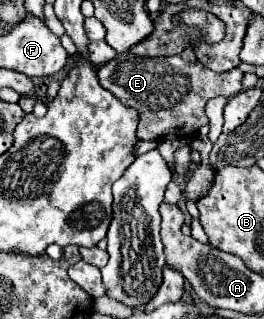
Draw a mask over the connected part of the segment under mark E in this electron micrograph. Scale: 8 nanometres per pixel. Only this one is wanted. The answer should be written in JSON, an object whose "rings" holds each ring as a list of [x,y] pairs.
{"rings":[[[192,49],[174,57],[138,57],[134,53],[122,53],[112,61],[98,67],[98,79],[104,89],[110,89],[124,105],[138,109],[140,121],[136,137],[142,139],[160,139],[166,135],[188,137],[198,133],[206,125],[204,107],[212,97],[234,97],[242,91],[244,73],[236,67],[224,75],[214,73],[194,57]]]}

